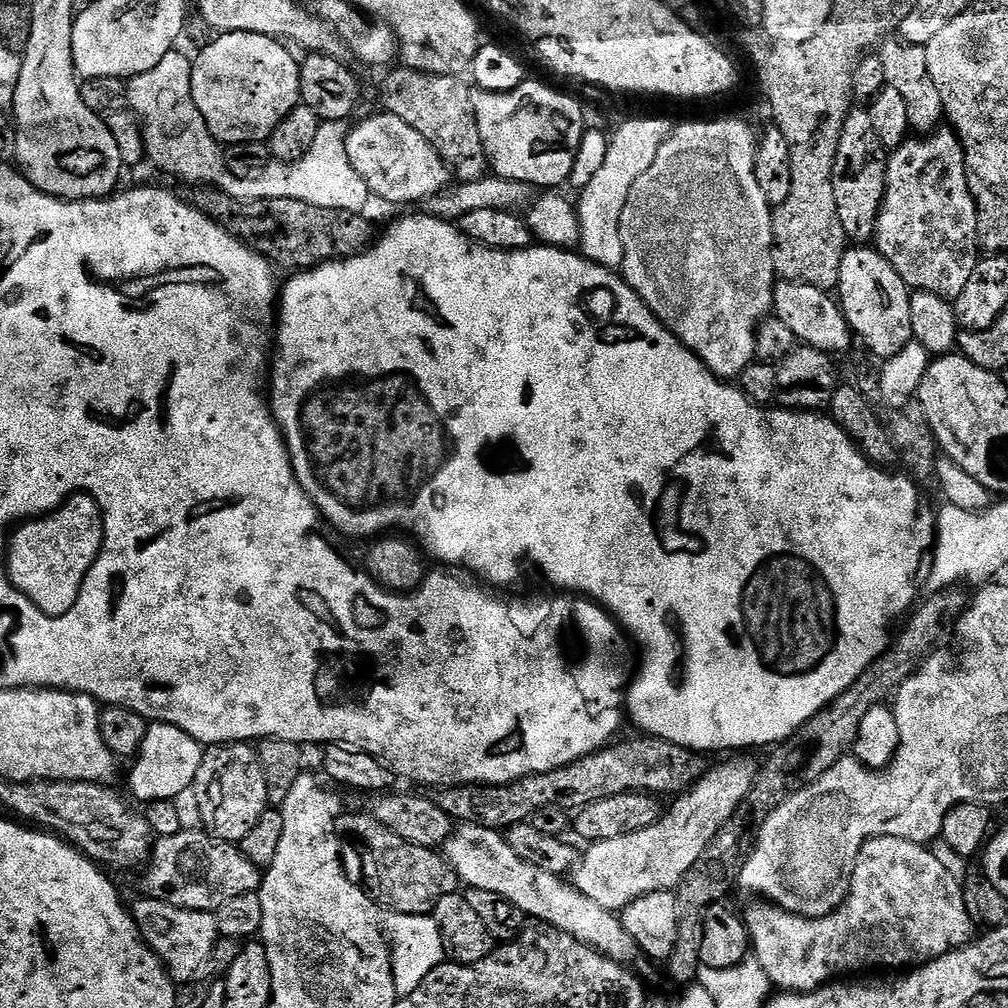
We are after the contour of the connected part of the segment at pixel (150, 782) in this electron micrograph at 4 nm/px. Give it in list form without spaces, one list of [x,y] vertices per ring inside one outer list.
[[[153,723],[140,751],[131,761],[132,773],[128,776],[128,784],[141,802],[175,801],[176,796],[182,794],[184,788],[195,785],[198,766],[202,766],[204,754],[205,749],[202,745],[190,738],[190,734],[178,730],[178,726]]]

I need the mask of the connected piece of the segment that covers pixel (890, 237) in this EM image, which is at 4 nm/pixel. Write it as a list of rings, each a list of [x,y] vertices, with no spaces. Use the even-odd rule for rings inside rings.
[[[941,126],[936,131],[921,135],[919,138],[909,138],[889,155],[888,169],[886,170],[886,194],[880,207],[880,218],[876,227],[874,247],[876,251],[883,254],[886,262],[890,262],[890,266],[894,266],[898,278],[902,278],[902,282],[906,282],[909,290],[938,294],[938,298],[949,302],[954,302],[958,298],[958,294],[962,294],[962,289],[966,286],[970,274],[974,274],[974,266],[982,258],[982,249],[980,247],[980,235],[978,234],[978,210],[974,198],[970,194],[970,186],[966,178],[964,151],[959,138],[956,137],[955,131],[951,127]]]

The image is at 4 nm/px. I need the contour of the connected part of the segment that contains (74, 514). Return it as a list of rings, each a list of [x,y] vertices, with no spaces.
[[[83,494],[70,496],[45,516],[23,521],[9,535],[6,549],[8,581],[34,602],[46,618],[54,618],[54,621],[66,618],[79,603],[82,582],[100,557],[103,545],[104,515],[96,499]]]

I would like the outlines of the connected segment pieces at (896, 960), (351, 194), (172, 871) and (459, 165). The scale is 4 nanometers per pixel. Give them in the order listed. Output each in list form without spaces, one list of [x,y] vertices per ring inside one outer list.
[[[879,836],[873,840],[868,840],[862,846],[862,850],[858,854],[858,862],[852,871],[852,881],[850,882],[850,890],[848,897],[842,902],[842,906],[838,906],[830,914],[826,914],[822,918],[806,918],[805,916],[795,916],[793,912],[787,912],[785,908],[778,908],[775,904],[767,902],[752,902],[745,912],[742,912],[744,925],[748,928],[748,939],[750,941],[751,951],[754,953],[754,959],[762,966],[762,970],[766,970],[766,978],[770,978],[773,989],[785,992],[816,992],[819,988],[823,988],[833,982],[839,981],[841,978],[848,978],[851,972],[864,972],[867,968],[904,968],[900,970],[911,970],[921,964],[929,964],[932,960],[942,958],[946,954],[956,951],[958,948],[964,948],[971,944],[974,939],[974,921],[972,916],[966,910],[966,902],[964,901],[964,889],[961,881],[956,881],[954,877],[948,873],[948,868],[931,852],[931,847],[923,844],[915,844],[906,838],[890,838],[889,836]]]
[[[173,50],[146,74],[138,74],[127,81],[128,106],[139,120],[143,129],[144,155],[147,163],[189,180],[192,186],[221,188],[237,202],[246,200],[273,200],[274,198],[294,198],[298,202],[310,202],[310,206],[326,206],[330,210],[346,210],[363,213],[370,201],[370,193],[362,174],[350,166],[346,154],[346,138],[349,125],[343,120],[325,120],[314,138],[314,146],[298,162],[283,164],[272,160],[262,174],[254,179],[237,178],[230,174],[230,166],[224,161],[224,148],[213,138],[206,126],[206,118],[198,110],[192,93],[191,55]]]
[[[181,830],[172,837],[159,837],[147,861],[147,868],[148,873],[144,876],[145,897],[161,900],[182,910],[199,912],[216,912],[223,904],[230,902],[230,898],[238,898],[251,892],[259,893],[262,879],[262,870],[247,860],[237,845],[228,844],[224,840],[215,840],[203,830]]]
[[[403,66],[392,70],[384,80],[383,107],[386,111],[402,118],[406,126],[414,126],[414,130],[438,150],[457,181],[474,182],[489,175],[488,156],[484,153],[482,134],[478,134],[478,122],[473,112],[473,89],[467,83],[464,85],[460,76],[430,74]]]

